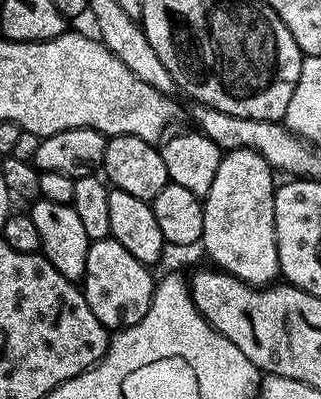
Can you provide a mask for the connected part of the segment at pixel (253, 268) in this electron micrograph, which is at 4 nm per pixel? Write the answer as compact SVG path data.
M255 149L227 151L221 156L211 189L203 197L200 246L209 254L213 262L210 264L255 287L272 284L281 270L275 237L273 178L273 168Z

